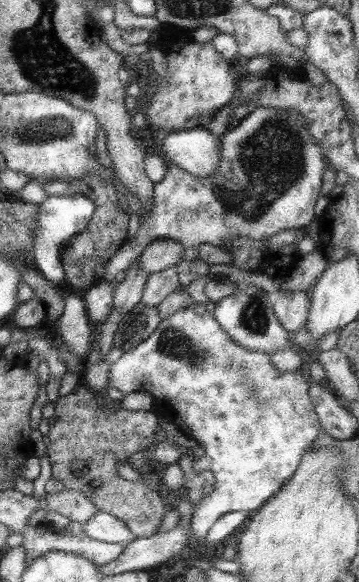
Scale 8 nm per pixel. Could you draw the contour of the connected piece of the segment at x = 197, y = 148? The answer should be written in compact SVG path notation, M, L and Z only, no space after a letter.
M204 128L170 131L162 139L161 157L200 179L214 174L219 161L218 135Z

